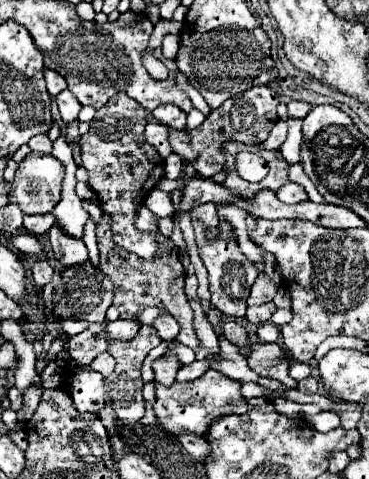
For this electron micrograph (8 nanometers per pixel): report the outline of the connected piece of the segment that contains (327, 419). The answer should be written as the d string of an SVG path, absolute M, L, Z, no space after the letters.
M317 413L317 415L313 415L309 421L311 421L311 425L313 425L317 431L321 431L321 433L327 433L327 431L337 429L337 427L341 425L339 415L335 415L335 413Z

